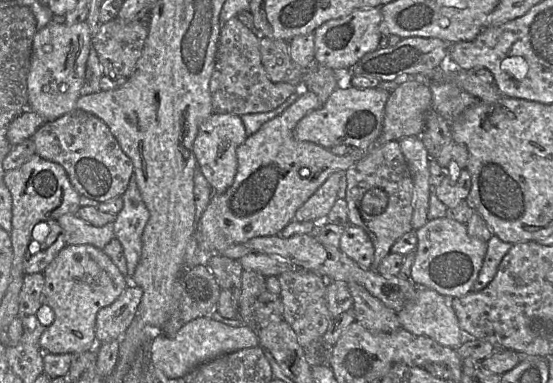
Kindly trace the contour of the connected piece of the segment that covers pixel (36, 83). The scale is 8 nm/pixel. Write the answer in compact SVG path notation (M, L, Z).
M86 21L74 24L48 23L33 38L33 51L27 79L28 109L45 121L53 121L75 110L85 80L91 49L91 34Z

